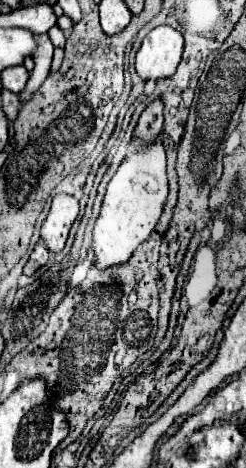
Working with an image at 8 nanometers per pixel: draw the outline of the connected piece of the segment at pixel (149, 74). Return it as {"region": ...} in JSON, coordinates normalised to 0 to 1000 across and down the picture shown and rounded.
{"region":[[[650,53],[618,62],[577,100],[553,113],[553,156],[577,173],[683,169],[715,156],[715,143],[740,126],[748,83],[732,66],[691,53]]]}

